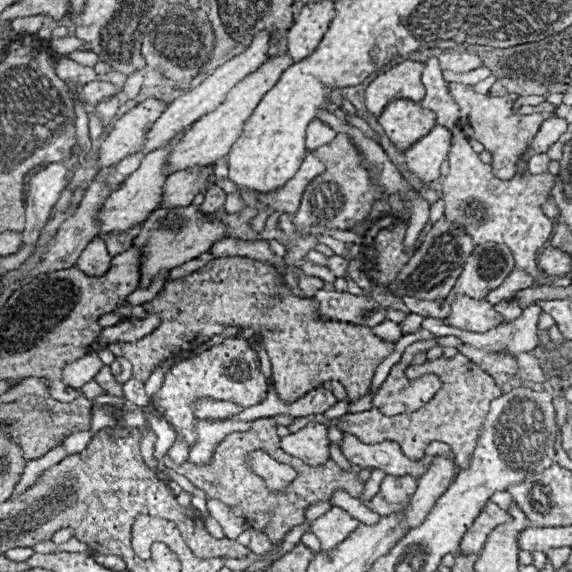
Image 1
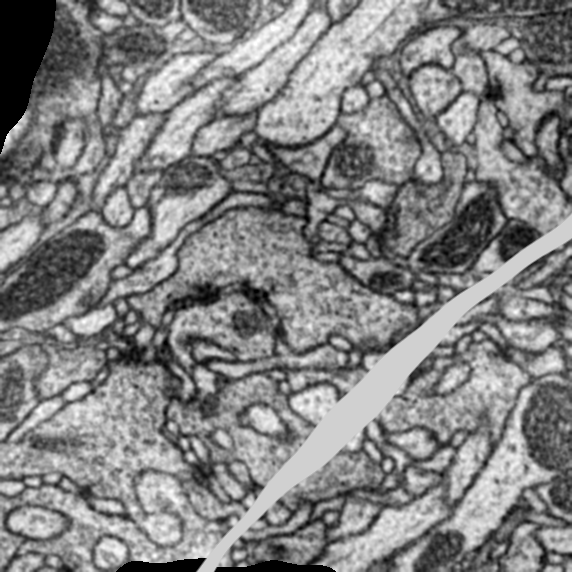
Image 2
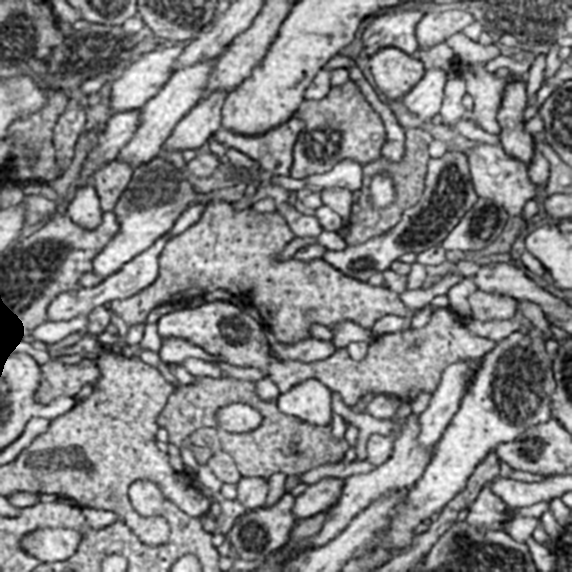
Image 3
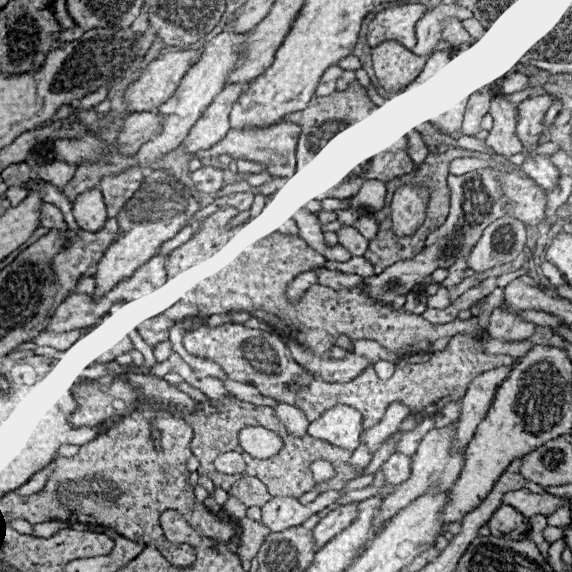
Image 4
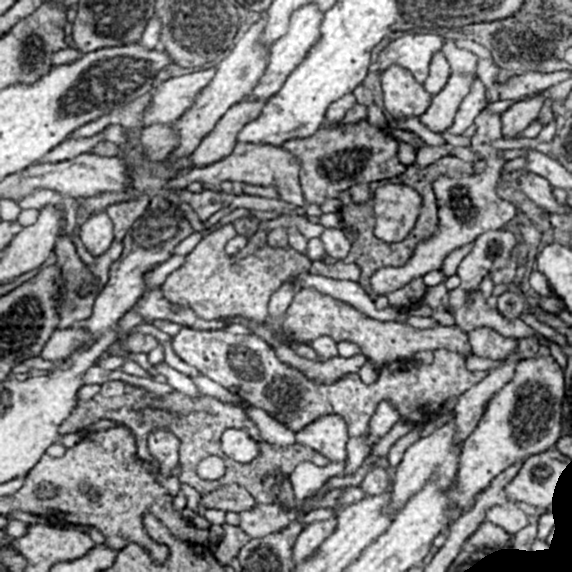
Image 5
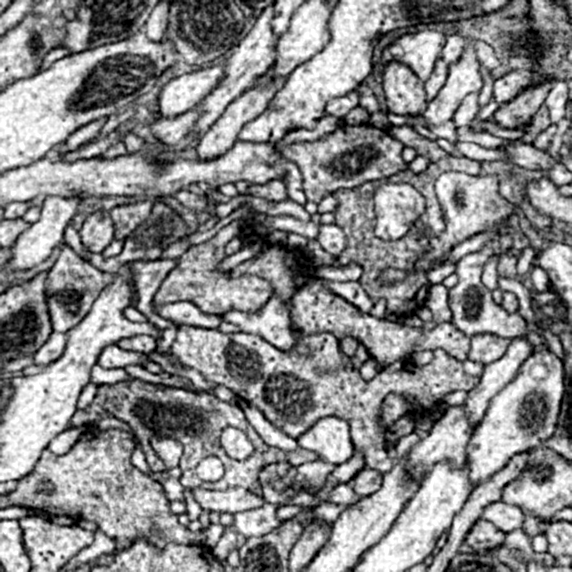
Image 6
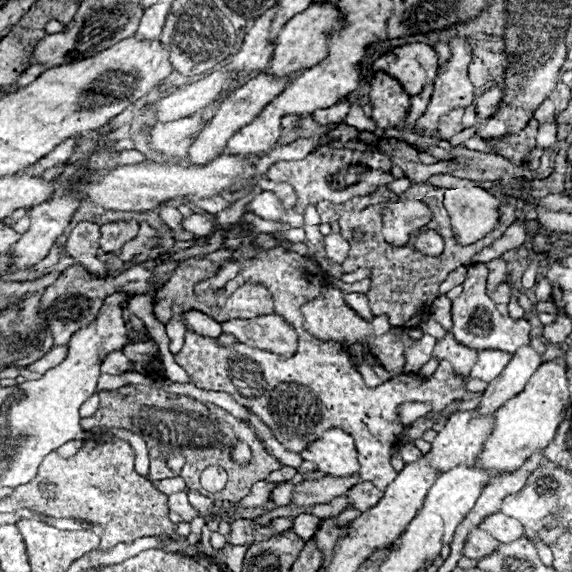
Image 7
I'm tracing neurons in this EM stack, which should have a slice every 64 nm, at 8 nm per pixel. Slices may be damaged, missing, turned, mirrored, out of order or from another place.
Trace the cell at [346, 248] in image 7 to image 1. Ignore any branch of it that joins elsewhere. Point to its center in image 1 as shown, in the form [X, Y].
[339, 267]

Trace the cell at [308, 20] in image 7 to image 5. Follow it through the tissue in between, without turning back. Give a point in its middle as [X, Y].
[303, 32]

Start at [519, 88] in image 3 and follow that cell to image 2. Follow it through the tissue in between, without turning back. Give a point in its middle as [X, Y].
[547, 140]

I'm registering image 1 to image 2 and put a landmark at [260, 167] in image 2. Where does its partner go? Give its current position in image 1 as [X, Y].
[238, 209]

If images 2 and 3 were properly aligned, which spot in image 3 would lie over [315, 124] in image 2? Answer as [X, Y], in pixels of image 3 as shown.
[277, 116]

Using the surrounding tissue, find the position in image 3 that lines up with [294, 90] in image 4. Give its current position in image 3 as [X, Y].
[290, 87]

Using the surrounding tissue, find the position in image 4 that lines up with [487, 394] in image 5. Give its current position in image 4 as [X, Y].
[499, 380]

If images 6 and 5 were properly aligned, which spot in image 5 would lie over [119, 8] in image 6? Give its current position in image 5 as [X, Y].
[119, 8]

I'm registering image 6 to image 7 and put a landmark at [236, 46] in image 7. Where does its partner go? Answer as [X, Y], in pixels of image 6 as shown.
[248, 31]

